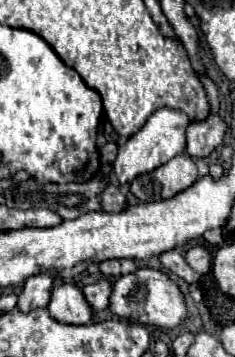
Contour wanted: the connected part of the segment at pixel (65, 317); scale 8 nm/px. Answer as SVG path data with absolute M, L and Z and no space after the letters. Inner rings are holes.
M62 284L52 290L52 300L48 304L52 318L62 324L90 324L94 318L92 306L86 302L80 286Z

